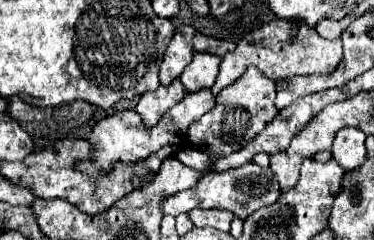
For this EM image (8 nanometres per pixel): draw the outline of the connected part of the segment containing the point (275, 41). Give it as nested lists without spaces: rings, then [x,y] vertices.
[[[271,20],[265,22],[261,28],[247,32],[239,42],[237,48],[229,54],[225,54],[221,66],[219,66],[219,76],[211,88],[213,94],[219,94],[225,86],[233,84],[237,78],[241,78],[241,74],[247,70],[249,64],[257,66],[267,78],[271,80],[285,80],[297,74],[329,74],[337,68],[337,64],[343,59],[343,46],[341,40],[325,40],[321,38],[315,30],[307,28],[305,24],[299,26],[297,36],[293,38],[293,42],[289,40],[291,34],[291,22],[287,20]]]

